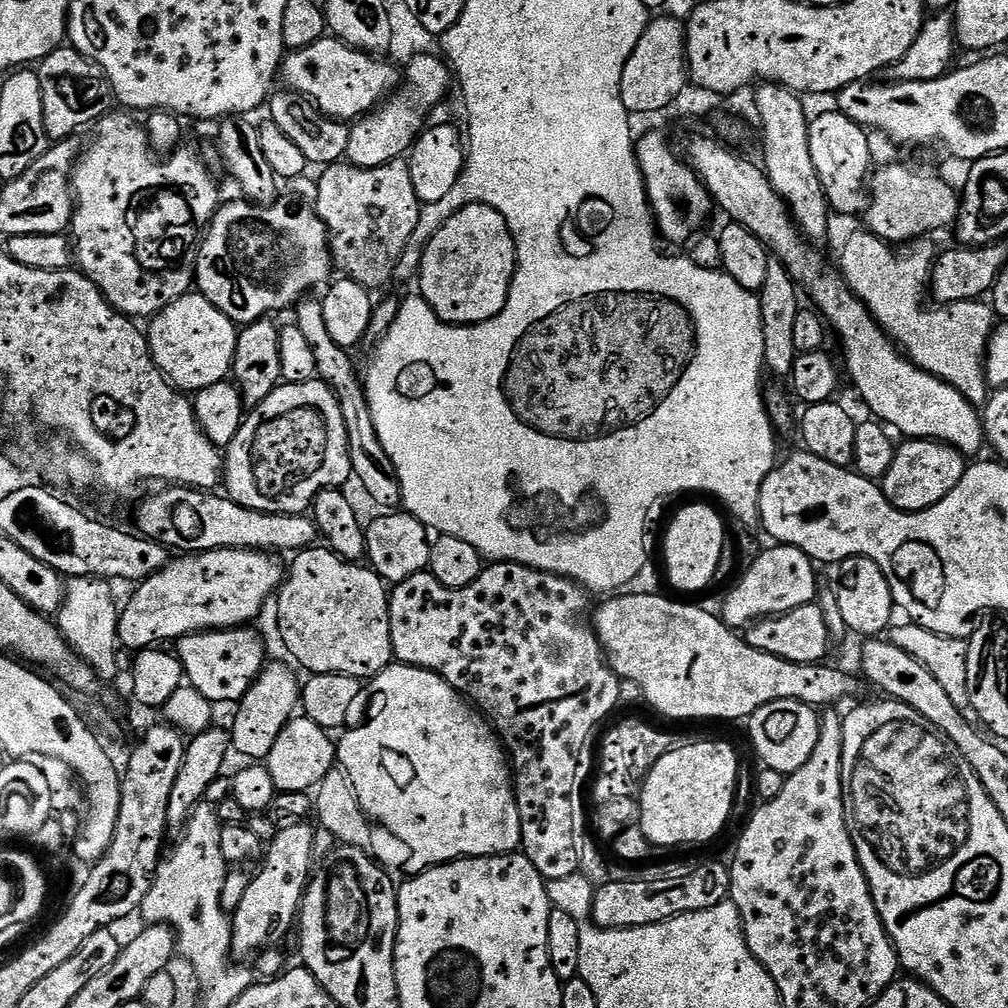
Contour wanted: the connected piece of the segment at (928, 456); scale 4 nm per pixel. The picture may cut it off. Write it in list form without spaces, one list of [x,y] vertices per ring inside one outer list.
[[[941,440],[903,441],[904,445],[897,447],[892,454],[890,470],[886,470],[882,487],[886,498],[894,507],[903,512],[921,512],[946,498],[958,482],[962,482],[966,467],[966,458],[957,448],[943,444]]]

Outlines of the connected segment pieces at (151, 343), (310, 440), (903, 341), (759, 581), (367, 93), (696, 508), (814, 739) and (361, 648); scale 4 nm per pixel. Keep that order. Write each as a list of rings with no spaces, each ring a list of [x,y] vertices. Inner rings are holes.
[[[193,290],[170,302],[170,306],[151,317],[149,324],[152,325],[146,328],[148,349],[158,370],[173,388],[184,394],[195,394],[206,386],[223,384],[229,379],[238,326],[199,291]]]
[[[319,378],[301,384],[281,383],[245,415],[238,434],[227,446],[223,462],[222,488],[229,500],[270,514],[298,516],[307,513],[319,492],[328,488],[343,489],[343,484],[353,479],[346,422],[338,398]]]
[[[871,230],[863,231],[854,233],[852,241],[845,246],[844,268],[842,267],[843,275],[850,278],[850,287],[855,292],[856,299],[864,301],[874,319],[884,327],[885,332],[916,367],[945,380],[947,384],[957,388],[970,403],[983,405],[990,395],[985,364],[988,342],[994,331],[994,313],[991,307],[980,300],[963,300],[957,304],[932,306],[929,312],[920,308],[924,304],[924,292],[926,296],[926,289],[932,279],[934,252],[928,248],[916,248],[905,256],[896,256],[897,249],[893,245],[875,236]]]
[[[788,544],[771,547],[761,551],[757,560],[746,568],[746,574],[737,582],[736,589],[724,600],[722,619],[733,630],[744,630],[761,620],[784,616],[790,610],[817,599],[817,565],[814,561],[802,550]]]
[[[325,38],[305,48],[289,51],[282,61],[282,80],[287,87],[312,101],[325,116],[341,122],[355,122],[367,116],[397,91],[402,76],[384,58],[359,52],[335,38]]]
[[[688,504],[672,520],[672,525],[668,528],[668,533],[664,536],[664,568],[668,571],[668,580],[680,592],[700,592],[716,576],[716,571],[720,568],[720,559],[724,556],[724,520],[708,504]]]
[[[779,700],[762,706],[747,721],[752,731],[752,744],[760,755],[760,764],[765,768],[773,768],[785,774],[796,772],[814,754],[814,746],[818,746],[820,737],[820,716],[811,704],[803,704],[797,700]]]
[[[324,546],[303,549],[295,553],[293,560],[296,561],[292,568],[290,564],[284,583],[278,589],[276,616],[280,619],[280,636],[289,654],[305,668],[305,673],[321,676],[333,672],[339,676],[355,676],[364,682],[393,663],[388,613],[390,592],[379,574],[363,563],[343,560]]]

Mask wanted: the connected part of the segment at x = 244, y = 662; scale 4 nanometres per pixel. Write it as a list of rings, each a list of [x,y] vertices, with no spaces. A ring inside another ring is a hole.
[[[255,627],[222,628],[218,632],[196,632],[192,636],[182,636],[178,641],[180,665],[184,667],[187,683],[198,690],[213,705],[239,702],[248,693],[266,663],[264,657],[264,640],[255,632]]]

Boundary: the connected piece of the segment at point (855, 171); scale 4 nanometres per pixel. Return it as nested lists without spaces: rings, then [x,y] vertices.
[[[839,110],[811,117],[808,126],[810,158],[814,158],[822,190],[833,213],[841,212],[844,216],[867,213],[870,203],[870,173],[873,171],[872,144],[867,135],[869,133],[861,125],[854,123],[846,113]]]

